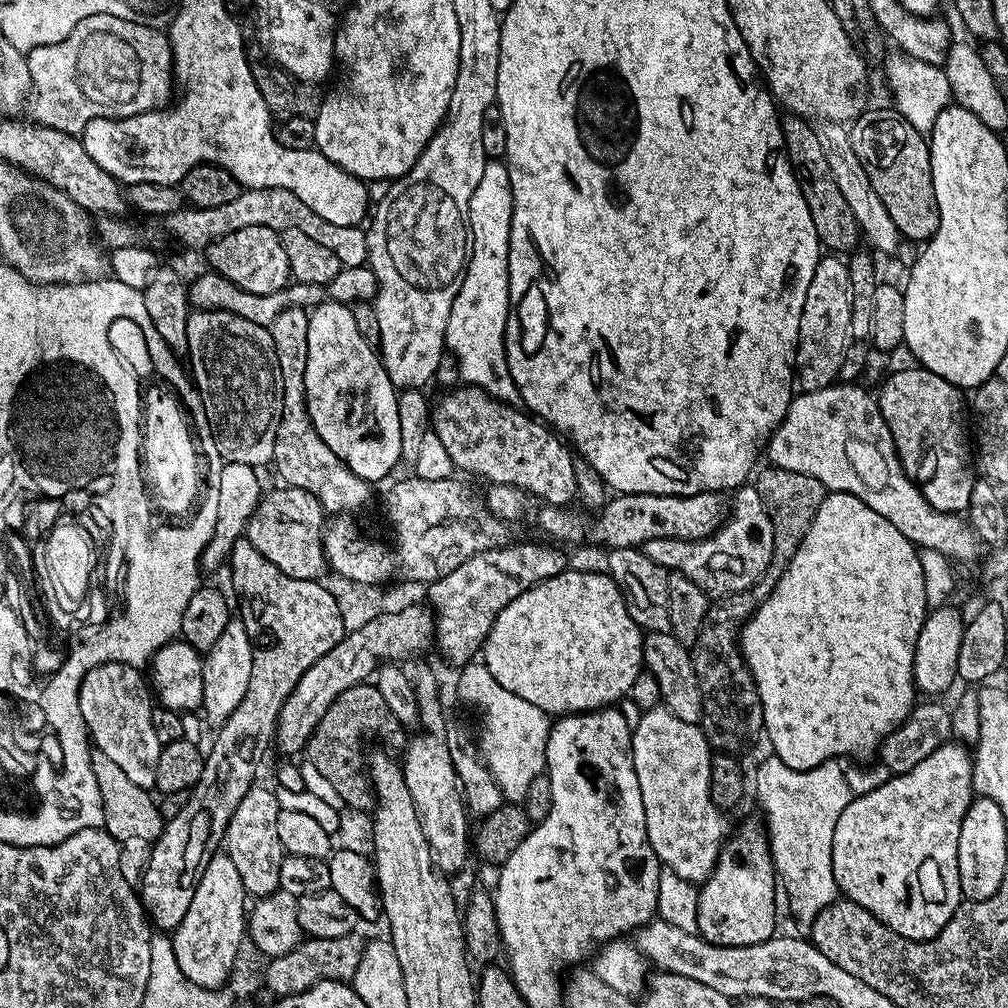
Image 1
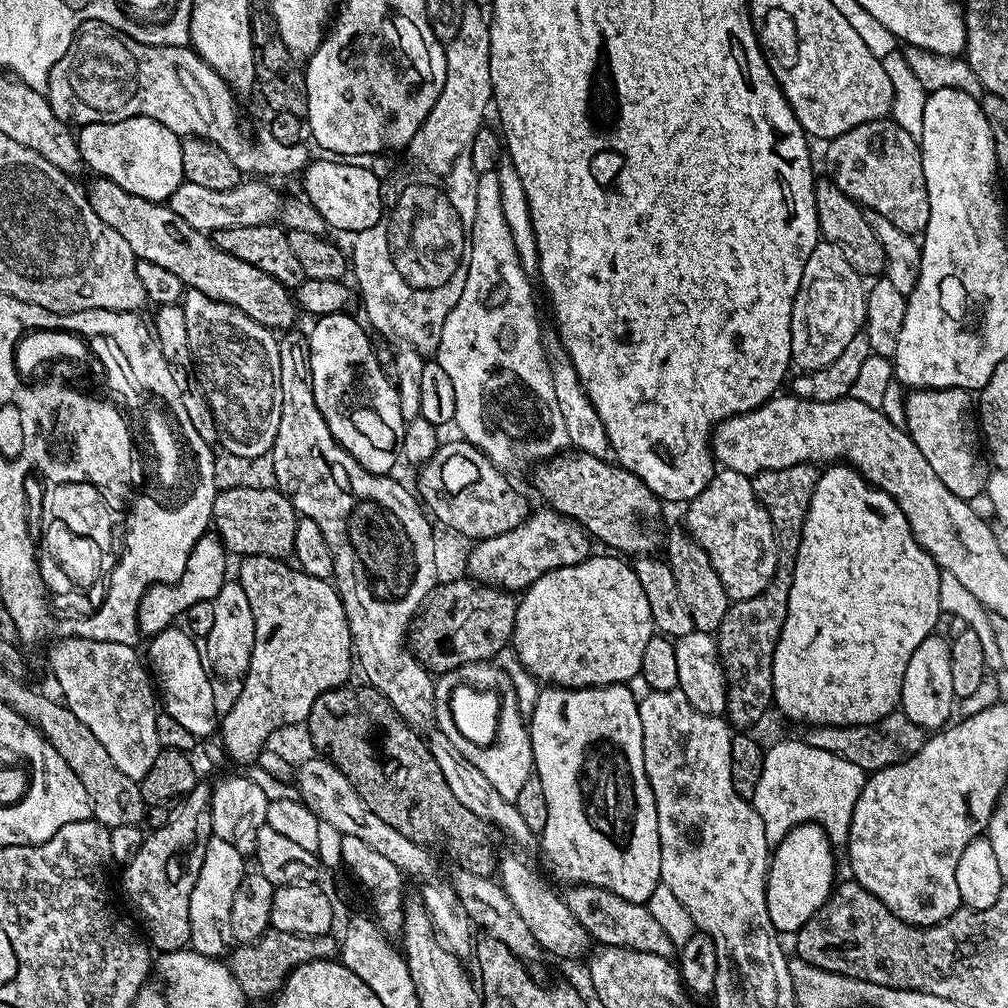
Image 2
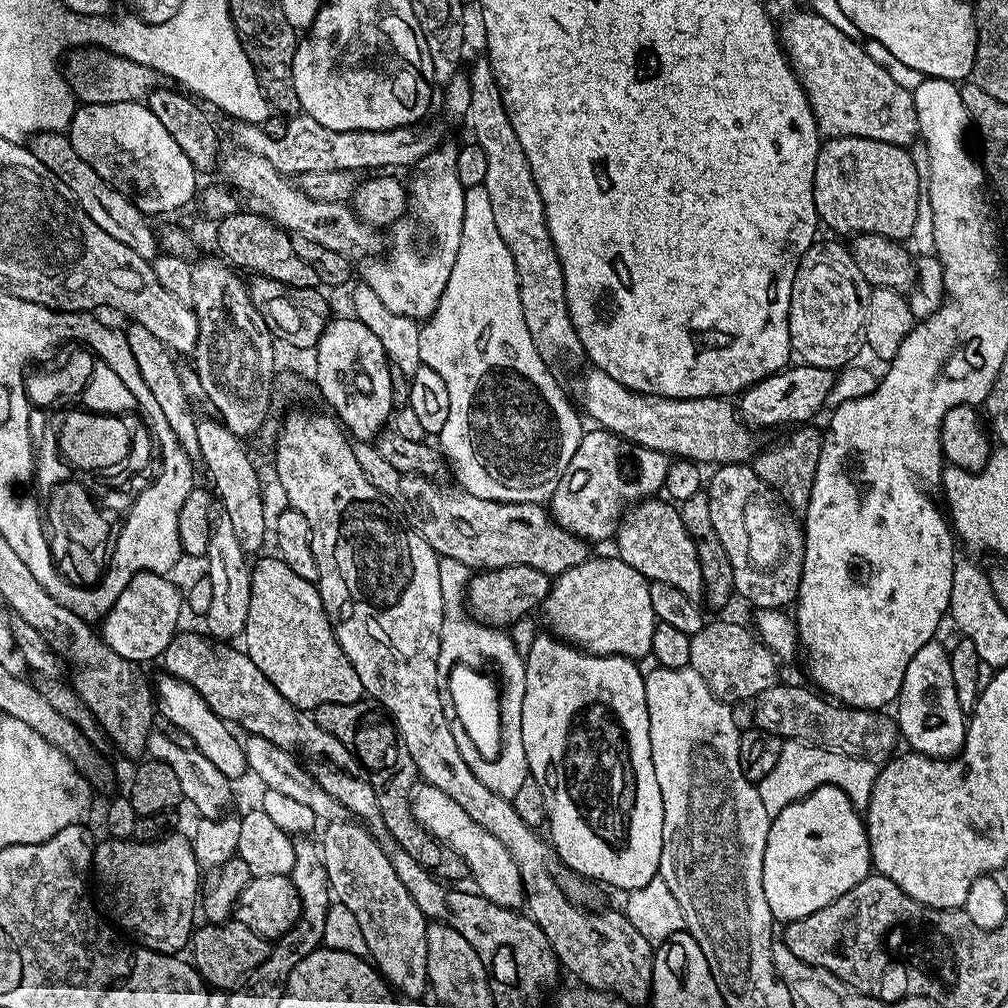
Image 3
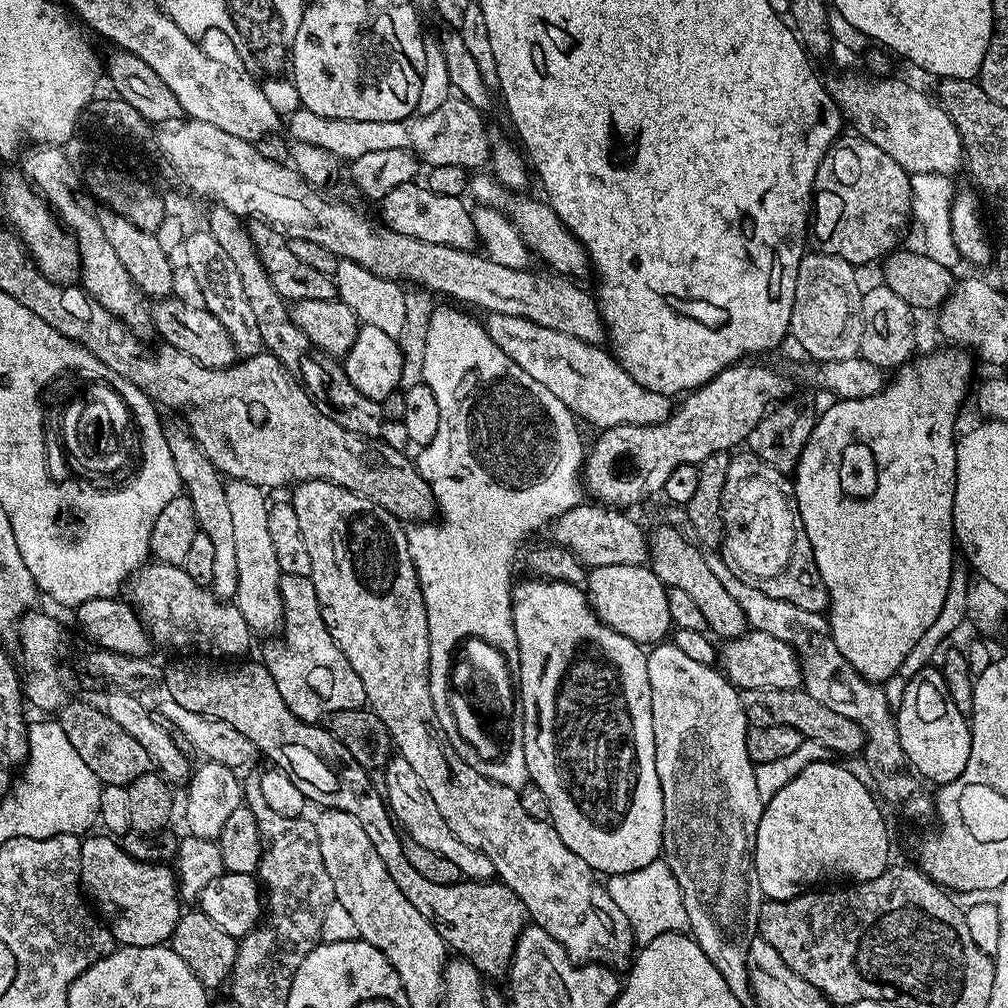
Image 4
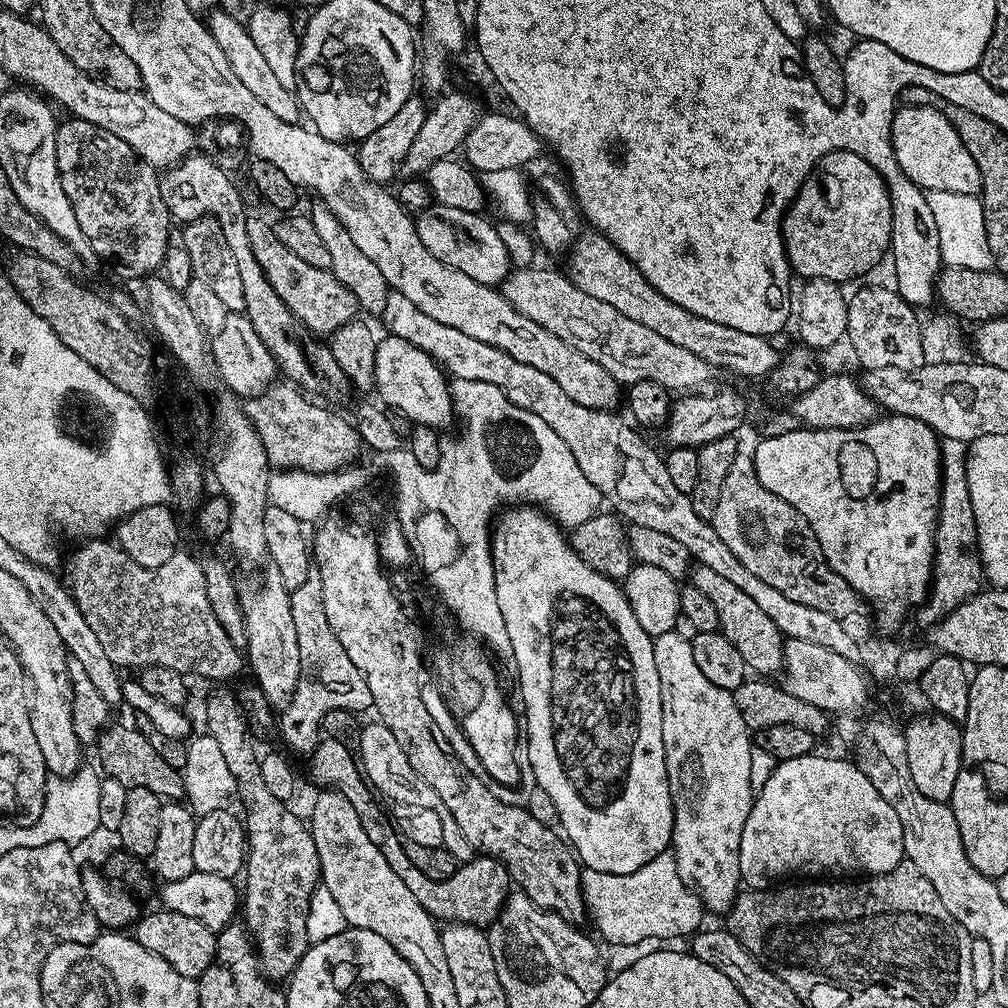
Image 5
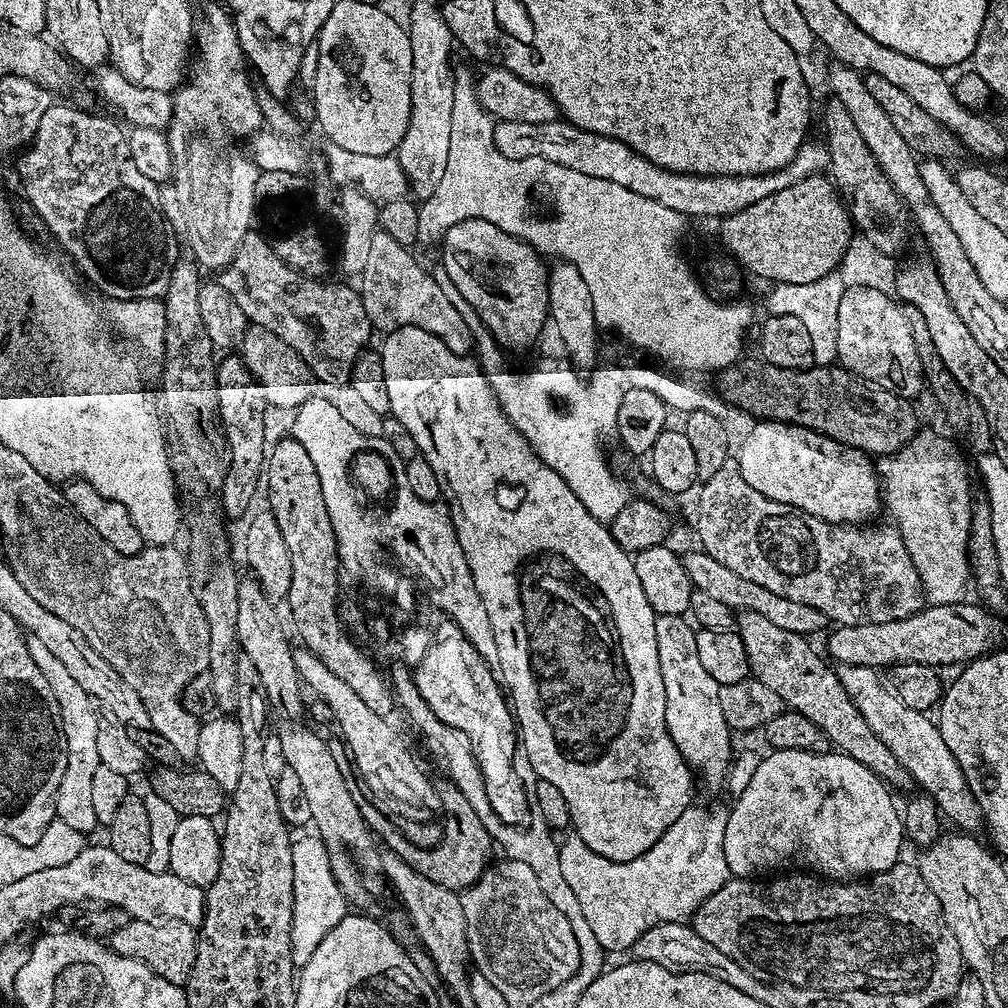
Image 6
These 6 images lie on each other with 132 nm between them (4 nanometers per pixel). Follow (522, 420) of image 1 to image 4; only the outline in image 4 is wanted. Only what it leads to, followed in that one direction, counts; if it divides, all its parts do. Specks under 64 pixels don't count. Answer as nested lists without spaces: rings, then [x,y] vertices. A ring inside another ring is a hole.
[[[668,524],[662,525],[656,533],[651,533],[648,554],[652,573],[663,582],[665,588],[683,590],[690,594],[690,598],[694,598],[694,603],[701,608],[702,615],[706,617],[708,632],[713,637],[721,636],[721,641],[727,642],[743,636],[749,631],[749,627],[746,614],[742,614],[742,606],[734,602],[733,596],[722,586],[722,581],[715,576],[714,570],[710,570],[705,553],[687,535],[685,536]]]

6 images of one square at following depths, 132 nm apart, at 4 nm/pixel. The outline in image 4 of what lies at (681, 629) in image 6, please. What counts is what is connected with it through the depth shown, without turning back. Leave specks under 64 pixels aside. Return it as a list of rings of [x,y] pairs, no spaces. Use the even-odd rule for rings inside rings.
[[[673,642],[655,645],[647,657],[656,769],[664,807],[662,856],[674,878],[678,878],[692,939],[702,946],[718,974],[726,978],[726,986],[730,986],[732,993],[747,1001],[750,996],[748,945],[757,935],[756,923],[762,903],[752,851],[766,803],[758,794],[756,769],[746,754],[746,734],[750,725],[740,701],[740,692],[723,671],[713,665],[694,662]]]

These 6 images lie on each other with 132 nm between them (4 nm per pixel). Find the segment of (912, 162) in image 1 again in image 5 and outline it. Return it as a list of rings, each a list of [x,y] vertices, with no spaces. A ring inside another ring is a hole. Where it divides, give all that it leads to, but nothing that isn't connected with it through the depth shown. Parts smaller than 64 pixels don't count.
[[[833,150],[824,153],[816,162],[816,169],[804,179],[792,205],[784,213],[784,249],[788,255],[788,267],[797,277],[804,276],[805,281],[828,279],[837,282],[852,280],[855,276],[864,276],[880,259],[889,255],[892,246],[894,221],[890,210],[890,194],[886,182],[866,162],[858,158],[856,152]]]

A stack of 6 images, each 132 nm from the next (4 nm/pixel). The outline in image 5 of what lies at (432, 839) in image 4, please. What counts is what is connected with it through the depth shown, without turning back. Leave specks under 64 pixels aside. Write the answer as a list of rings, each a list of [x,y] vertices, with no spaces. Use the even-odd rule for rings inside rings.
[[[383,722],[375,723],[368,724],[365,728],[363,725],[358,732],[358,745],[360,744],[358,763],[368,783],[385,801],[393,800],[394,803],[405,804],[408,808],[421,808],[424,812],[432,812],[433,818],[440,820],[439,843],[442,847],[458,862],[471,860],[474,850],[470,842],[466,842],[466,834],[462,834],[458,822],[454,822],[454,814],[446,810],[446,802],[442,802],[442,798],[438,798],[438,793],[422,779],[418,770],[410,766],[410,758],[406,758],[406,750],[398,746],[398,738],[394,738],[392,731]]]

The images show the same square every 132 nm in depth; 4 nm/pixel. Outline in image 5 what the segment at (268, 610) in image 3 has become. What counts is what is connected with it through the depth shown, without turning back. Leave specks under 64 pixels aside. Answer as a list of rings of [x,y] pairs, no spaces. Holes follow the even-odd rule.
[[[312,570],[306,582],[298,589],[290,592],[290,614],[294,614],[294,631],[298,633],[298,658],[300,659],[300,677],[296,683],[294,694],[290,702],[279,713],[280,732],[284,735],[284,740],[296,752],[305,752],[311,754],[315,752],[322,739],[322,725],[324,716],[330,710],[346,708],[353,714],[360,714],[363,708],[371,709],[373,707],[370,686],[366,686],[366,678],[350,662],[350,654],[334,638],[334,630],[330,630],[330,622],[326,619],[326,602],[322,602],[322,578],[319,572]]]

